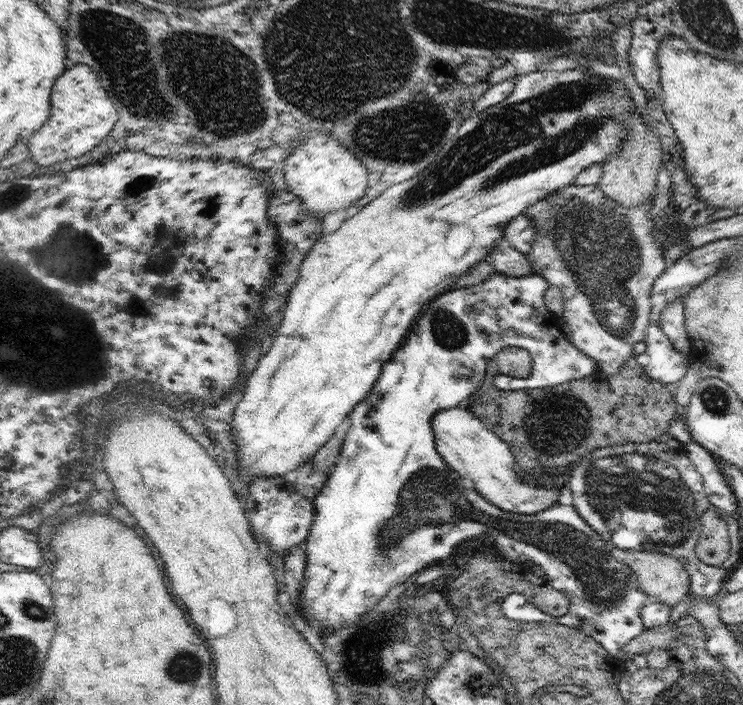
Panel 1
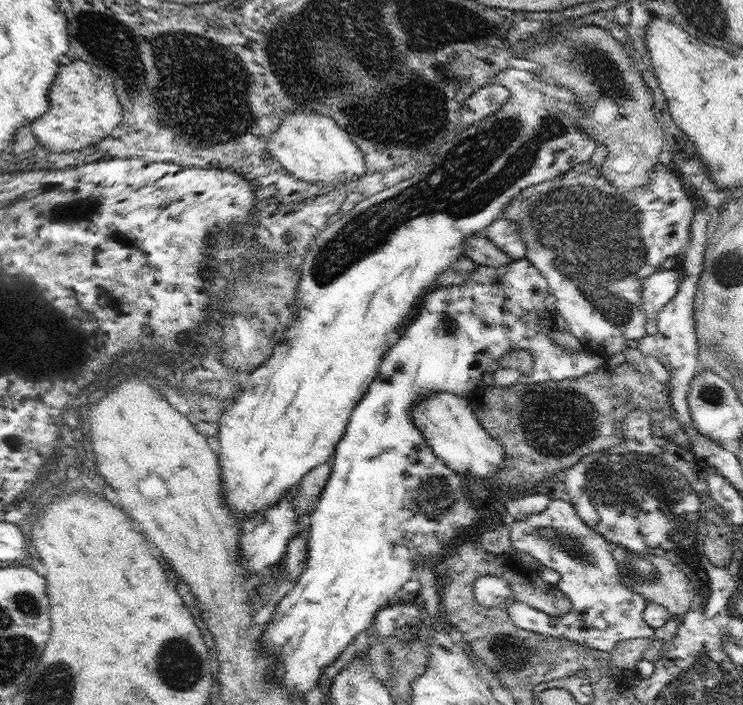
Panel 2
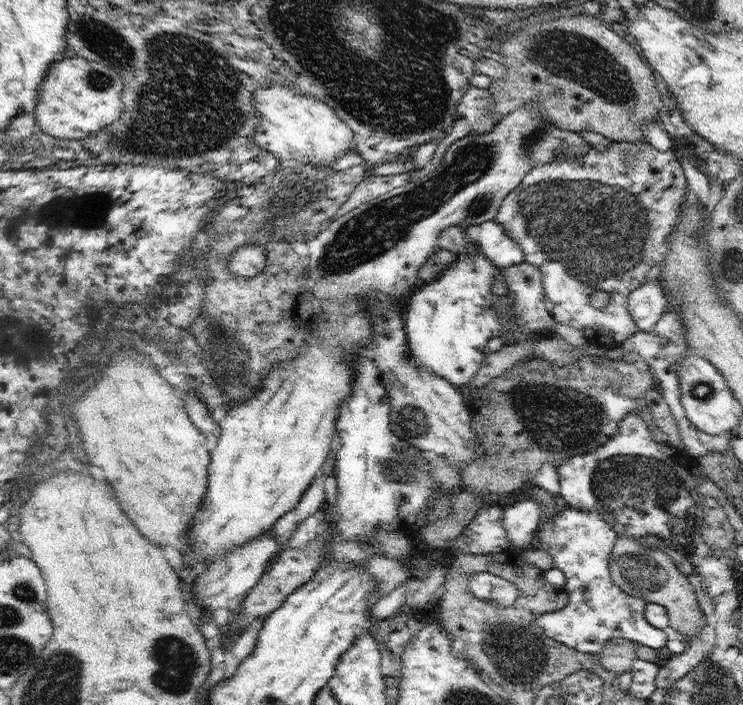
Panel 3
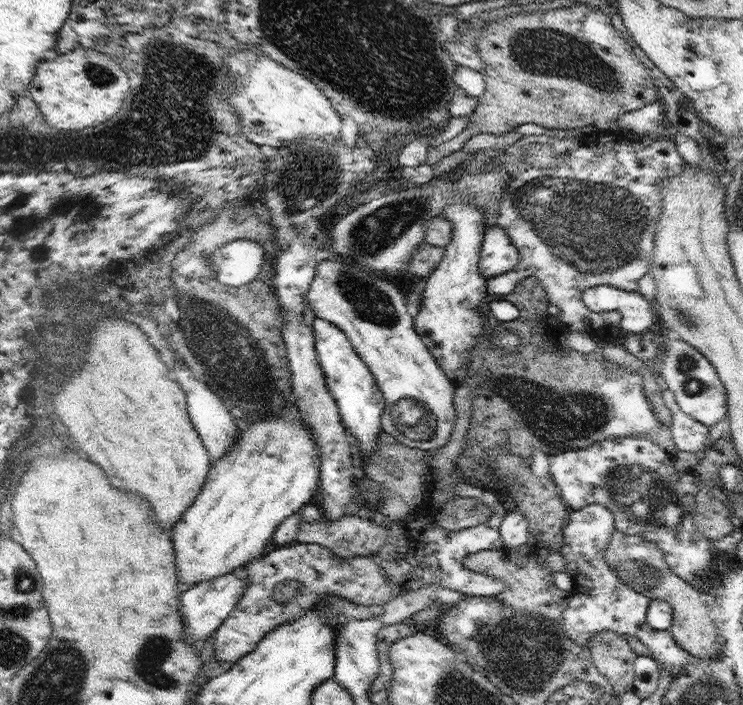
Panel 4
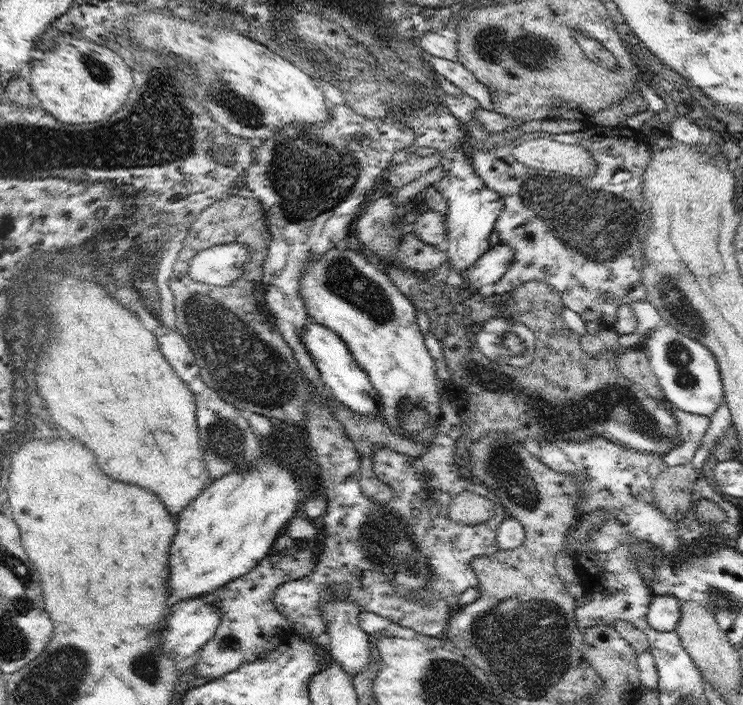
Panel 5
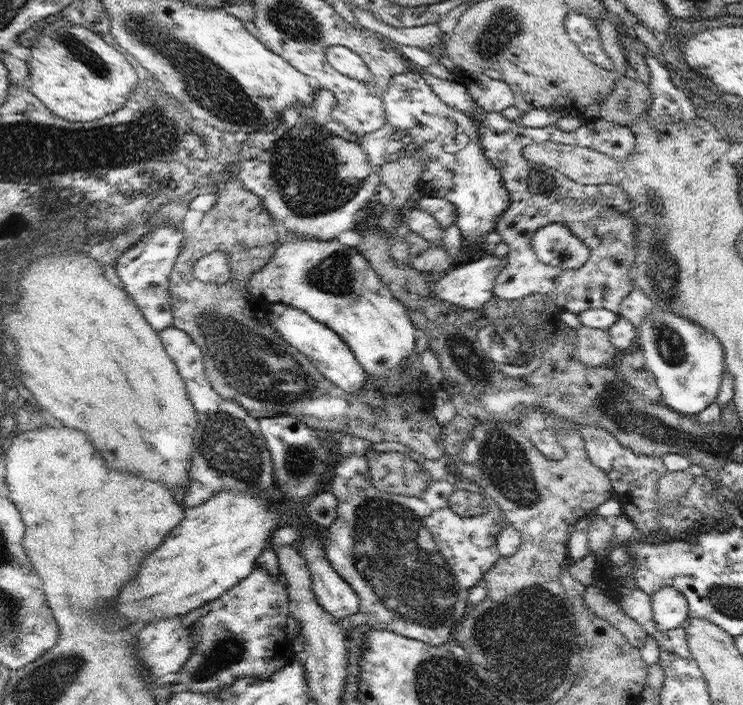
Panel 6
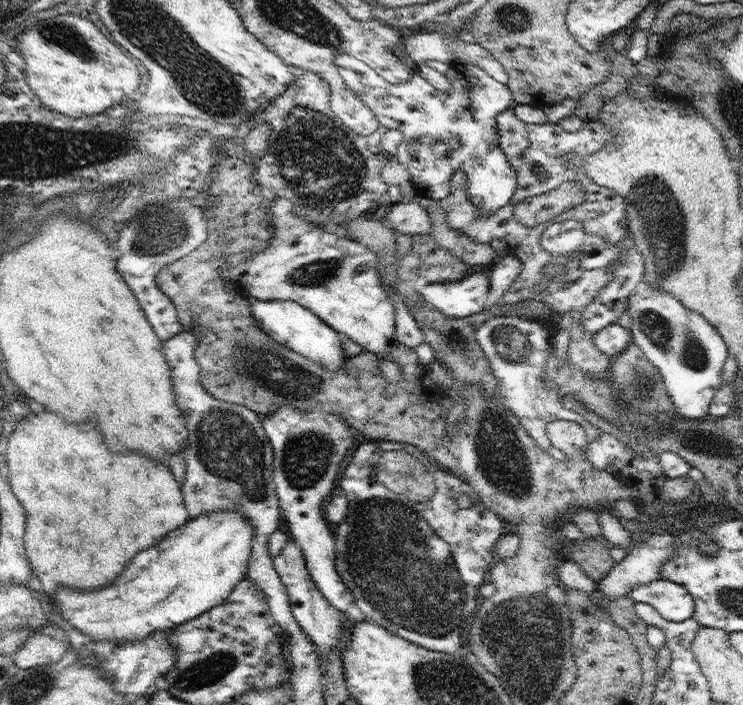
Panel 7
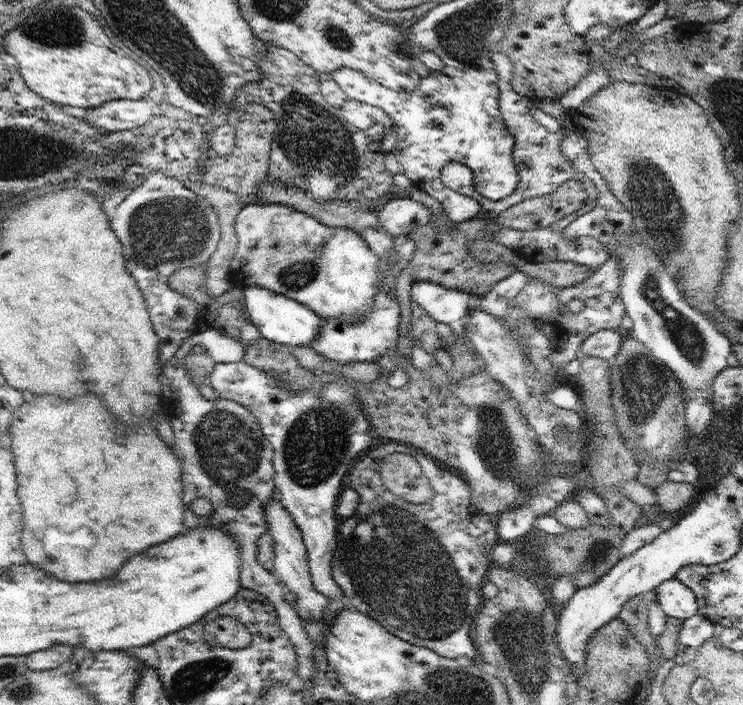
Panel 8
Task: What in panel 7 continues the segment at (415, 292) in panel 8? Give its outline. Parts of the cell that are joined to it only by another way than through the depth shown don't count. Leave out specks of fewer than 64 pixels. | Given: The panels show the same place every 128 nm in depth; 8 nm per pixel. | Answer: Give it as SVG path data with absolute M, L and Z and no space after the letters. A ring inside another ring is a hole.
M471 270L462 281L422 283L419 294L422 300L440 313L452 318L462 318L483 310L490 288L487 272Z

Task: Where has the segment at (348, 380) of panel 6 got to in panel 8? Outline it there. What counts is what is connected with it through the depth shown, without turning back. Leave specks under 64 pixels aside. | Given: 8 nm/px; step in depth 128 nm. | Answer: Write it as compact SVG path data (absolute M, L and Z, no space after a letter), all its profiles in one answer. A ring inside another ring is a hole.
M249 285L244 291L248 319L258 328L260 334L271 342L280 345L310 346L311 342L320 334L320 328L326 324L311 308L300 301L286 298L282 294L270 292L258 285Z

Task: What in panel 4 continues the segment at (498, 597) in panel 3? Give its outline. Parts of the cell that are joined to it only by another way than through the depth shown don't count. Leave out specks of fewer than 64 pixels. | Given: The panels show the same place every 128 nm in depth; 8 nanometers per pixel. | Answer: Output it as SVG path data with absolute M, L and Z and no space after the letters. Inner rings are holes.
M360 138L356 139L356 147L353 149L347 148L343 142L338 141L324 141L318 139L302 139L301 141L292 141L284 146L278 147L274 155L267 158L268 170L260 178L264 188L264 202L262 202L262 209L268 208L272 212L266 212L267 216L270 214L270 222L275 229L274 238L280 247L280 250L275 256L276 276L274 276L273 285L276 286L276 295L278 295L278 302L281 308L285 310L284 316L284 342L287 348L287 357L289 360L289 367L291 370L291 383L293 384L293 397L296 400L295 406L299 408L301 420L311 430L313 439L316 441L317 449L319 450L320 468L319 468L319 484L318 494L319 507L323 511L322 519L330 522L341 520L345 514L352 514L367 518L370 522L375 522L380 526L388 526L391 531L391 537L388 542L383 544L383 548L377 553L373 554L373 559L381 566L383 573L388 579L389 585L392 587L392 594L390 599L396 599L405 592L413 592L425 586L425 584L439 584L444 588L464 593L466 596L500 596L503 593L505 584L500 579L493 578L480 572L474 572L467 569L462 560L472 553L480 553L483 550L503 549L503 540L499 533L499 526L502 519L507 515L507 511L502 507L502 502L498 500L494 489L488 489L487 486L480 486L478 484L470 484L464 479L464 476L457 469L453 474L455 483L453 484L453 494L456 497L472 497L486 503L493 510L493 518L479 524L472 526L472 528L463 528L456 532L447 531L445 528L436 525L433 521L433 516L440 512L441 508L436 507L431 503L433 490L422 490L420 494L420 504L416 504L414 512L410 512L405 520L400 520L399 524L394 524L382 512L372 510L367 502L364 500L362 489L355 483L355 473L357 462L355 461L355 452L353 442L348 436L348 432L341 421L341 414L339 413L338 405L330 396L330 391L325 383L324 371L319 365L317 352L315 349L315 340L312 330L312 322L314 322L315 314L310 308L305 298L309 292L312 280L316 277L319 262L316 258L316 252L324 248L328 248L329 244L333 242L331 238L331 228L329 224L324 223L324 218L330 216L334 212L335 207L339 204L344 204L347 199L356 193L355 188L360 180L364 180L366 176L372 174L377 165L378 148L369 143L368 140Z

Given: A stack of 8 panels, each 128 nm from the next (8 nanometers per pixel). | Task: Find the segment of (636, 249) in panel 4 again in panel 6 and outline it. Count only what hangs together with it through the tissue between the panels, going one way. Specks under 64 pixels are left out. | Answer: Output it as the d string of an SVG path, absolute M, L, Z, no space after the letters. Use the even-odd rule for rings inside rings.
M424 68L416 70L421 73L424 81L444 103L454 108L454 110L464 112L481 126L479 131L481 132L481 143L483 144L485 155L491 165L497 166L500 169L505 187L511 194L511 203L495 224L495 232L498 232L502 237L502 241L508 244L510 252L507 254L508 262L506 266L496 276L493 295L506 301L510 300L522 303L528 295L537 293L550 297L550 301L562 312L568 311L579 314L591 308L604 308L618 314L620 312L620 304L634 290L632 286L634 279L629 274L634 268L633 265L636 258L635 218L632 214L632 199L620 185L607 184L605 187L601 185L583 185L560 173L558 170L552 170L546 166L538 166L523 155L523 150L532 142L539 143L548 140L566 140L568 138L568 140L578 142L578 146L593 148L610 155L618 162L624 162L627 161L627 158L632 154L635 147L635 136L631 129L627 125L616 124L615 122L600 118L595 119L594 122L581 125L575 131L568 132L568 134L565 131L562 132L556 124L546 125L544 128L520 126L516 121L508 120L499 112L479 114L477 112L478 104L474 102L472 95L463 84L455 82L455 80L449 77L442 79L434 76ZM548 223L560 223L567 226L592 250L589 258L581 261L575 270L569 271L564 270L564 268L543 264L537 257L533 247L533 236L539 228L546 226Z

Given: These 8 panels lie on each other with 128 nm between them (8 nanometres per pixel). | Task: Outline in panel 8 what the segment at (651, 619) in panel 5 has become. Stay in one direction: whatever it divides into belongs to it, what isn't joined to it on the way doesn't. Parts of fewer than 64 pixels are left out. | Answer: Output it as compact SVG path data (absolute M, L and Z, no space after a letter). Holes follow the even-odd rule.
M675 576L661 582L650 595L653 593L656 596L654 600L658 601L668 617L686 620L699 612L695 592Z

